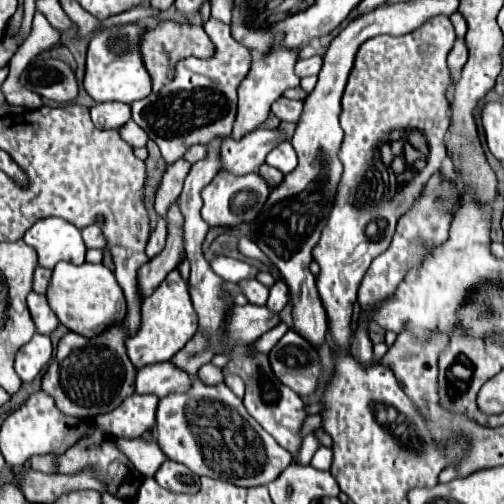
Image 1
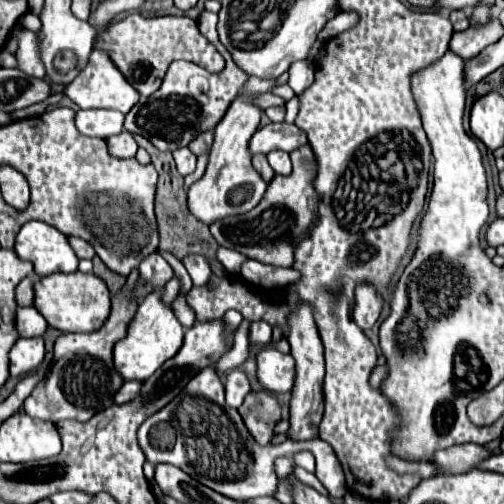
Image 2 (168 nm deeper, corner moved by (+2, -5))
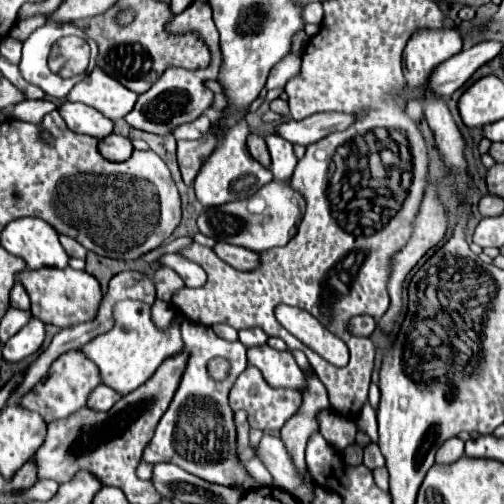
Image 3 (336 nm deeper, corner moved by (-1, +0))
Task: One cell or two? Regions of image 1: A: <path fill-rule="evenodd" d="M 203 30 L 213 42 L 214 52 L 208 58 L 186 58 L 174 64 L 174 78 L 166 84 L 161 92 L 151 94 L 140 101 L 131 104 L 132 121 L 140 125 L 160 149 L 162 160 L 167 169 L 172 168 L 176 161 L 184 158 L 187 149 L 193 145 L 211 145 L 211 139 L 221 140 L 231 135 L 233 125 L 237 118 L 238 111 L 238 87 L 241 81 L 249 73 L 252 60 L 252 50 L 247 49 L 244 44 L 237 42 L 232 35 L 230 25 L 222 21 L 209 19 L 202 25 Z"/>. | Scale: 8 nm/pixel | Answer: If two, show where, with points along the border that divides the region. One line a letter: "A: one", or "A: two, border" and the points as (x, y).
A: one

